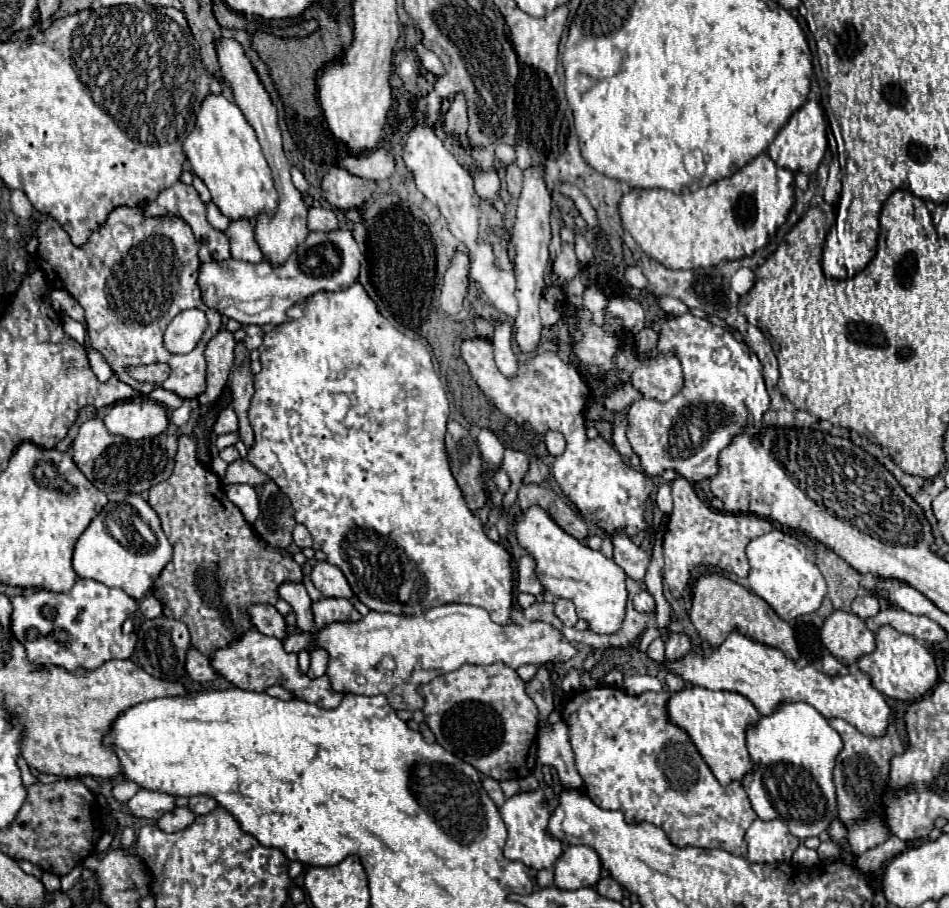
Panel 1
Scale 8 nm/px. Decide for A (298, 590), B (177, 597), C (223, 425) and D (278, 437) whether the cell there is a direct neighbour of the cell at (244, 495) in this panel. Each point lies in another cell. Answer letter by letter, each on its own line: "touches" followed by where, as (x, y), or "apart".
A: apart
B: touches (237, 506)
C: apart
D: apart

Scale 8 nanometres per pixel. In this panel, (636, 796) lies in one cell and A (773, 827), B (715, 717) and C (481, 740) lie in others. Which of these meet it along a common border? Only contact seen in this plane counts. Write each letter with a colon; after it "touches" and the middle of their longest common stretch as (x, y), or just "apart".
A: touches (745, 837)
B: touches (696, 748)
C: apart

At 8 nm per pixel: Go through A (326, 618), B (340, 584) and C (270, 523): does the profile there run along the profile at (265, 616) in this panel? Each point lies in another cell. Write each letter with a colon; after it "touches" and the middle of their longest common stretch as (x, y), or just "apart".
A: apart
B: apart
C: apart

